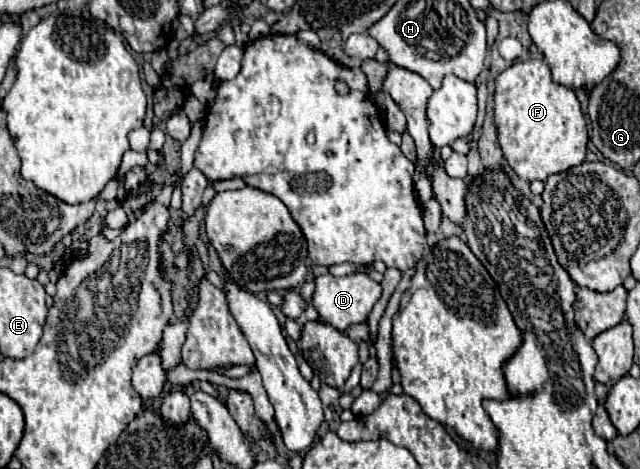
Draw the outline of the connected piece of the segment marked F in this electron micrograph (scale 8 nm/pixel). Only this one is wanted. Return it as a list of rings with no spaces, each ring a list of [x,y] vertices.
[[[544,61],[514,63],[496,79],[498,141],[508,165],[526,181],[546,181],[548,175],[568,171],[586,161],[588,131],[580,103],[572,89],[556,85]]]

